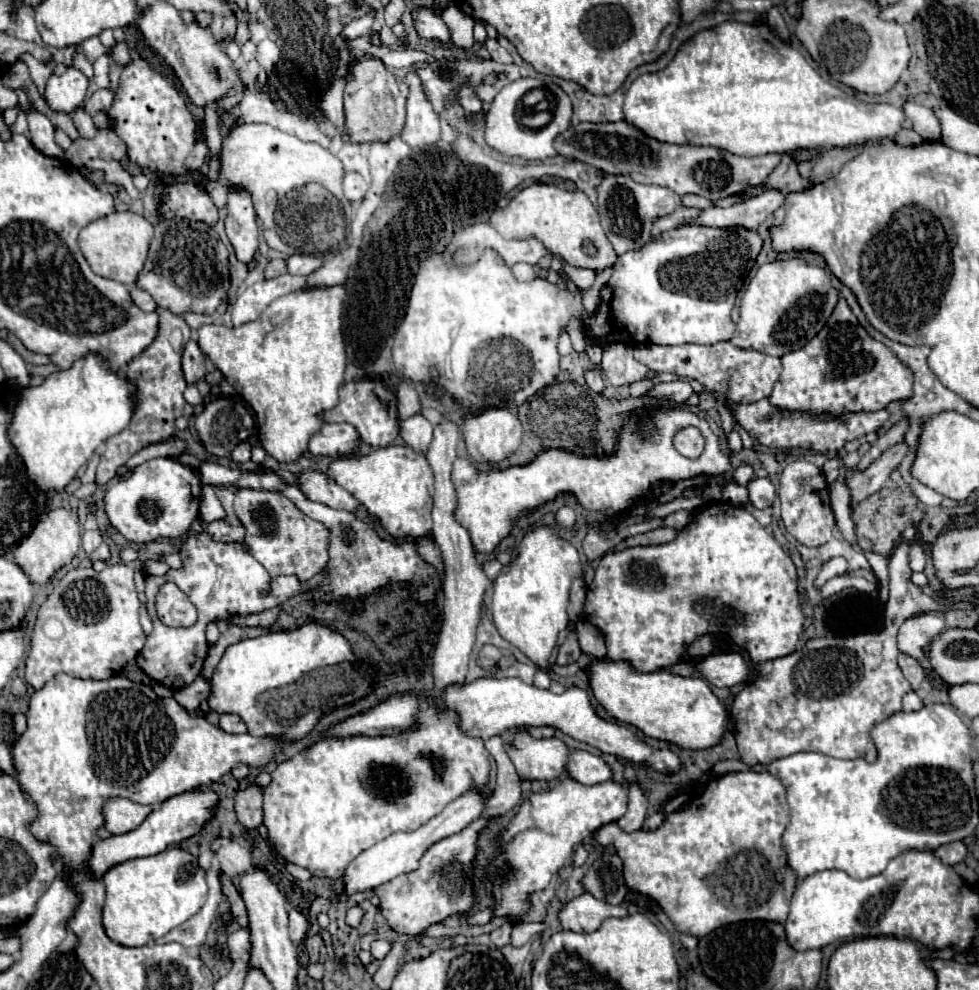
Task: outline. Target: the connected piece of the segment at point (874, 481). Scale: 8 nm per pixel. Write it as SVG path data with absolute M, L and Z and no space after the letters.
M899 442L891 448L887 448L867 470L863 470L863 472L847 470L845 480L851 488L853 502L861 502L867 496L871 496L873 492L881 490L881 486L889 480L891 472L899 468L899 464L907 456L907 452L909 452L909 446L905 442Z

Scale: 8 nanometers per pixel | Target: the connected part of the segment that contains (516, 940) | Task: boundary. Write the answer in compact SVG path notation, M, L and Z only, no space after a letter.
M522 921L515 924L511 933L511 945L522 946L524 942L528 942L532 938L532 935L543 932L545 928L546 925L544 922L528 923Z

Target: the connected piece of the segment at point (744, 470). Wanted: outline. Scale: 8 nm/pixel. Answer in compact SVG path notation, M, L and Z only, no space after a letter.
M741 464L741 466L735 470L735 474L733 474L733 480L735 480L737 484L747 484L751 478L753 478L753 466L751 466L751 464Z

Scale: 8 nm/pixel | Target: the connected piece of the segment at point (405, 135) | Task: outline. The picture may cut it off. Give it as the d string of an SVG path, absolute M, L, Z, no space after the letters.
M417 72L407 74L407 120L401 138L409 146L429 146L439 140L439 116Z

